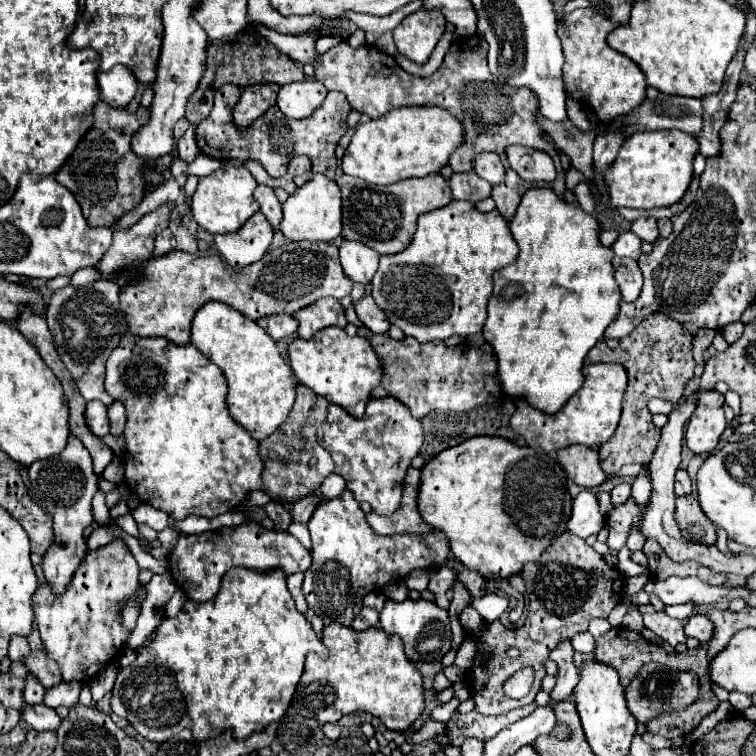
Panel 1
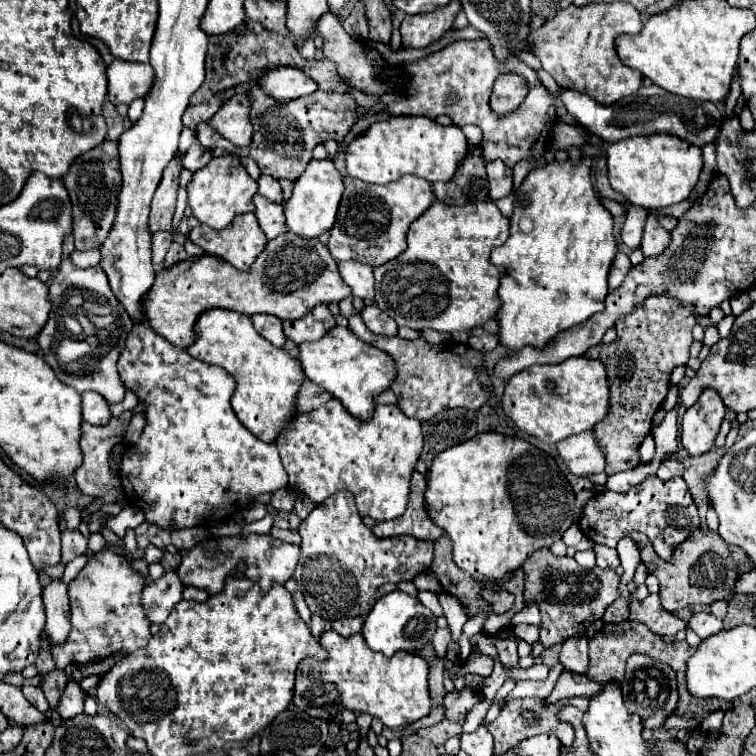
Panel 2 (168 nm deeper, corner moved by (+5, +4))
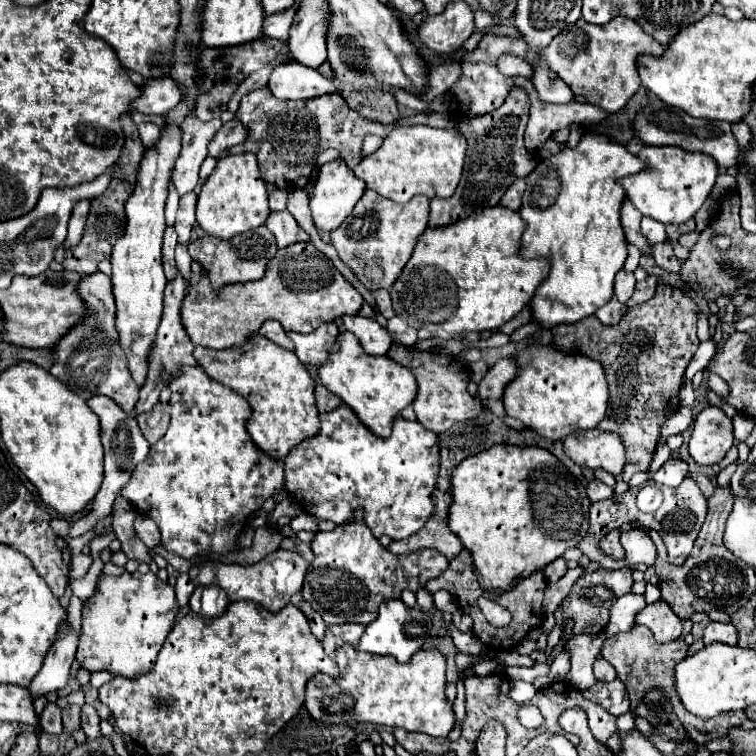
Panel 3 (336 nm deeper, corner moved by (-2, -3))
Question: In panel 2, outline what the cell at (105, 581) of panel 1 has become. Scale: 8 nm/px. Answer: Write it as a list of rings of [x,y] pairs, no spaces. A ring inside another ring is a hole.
[[[110,550],[92,554],[88,564],[68,586],[72,630],[62,648],[52,648],[56,666],[64,670],[68,664],[86,664],[116,652],[130,654],[146,648],[152,634],[150,620],[142,606],[144,584],[146,580],[130,568],[130,562],[124,556]]]

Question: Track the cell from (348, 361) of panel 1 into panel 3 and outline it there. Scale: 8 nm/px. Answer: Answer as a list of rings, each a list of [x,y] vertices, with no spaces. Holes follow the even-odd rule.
[[[349,331],[337,335],[337,343],[329,349],[329,359],[317,369],[319,381],[339,395],[343,403],[347,403],[355,415],[361,419],[361,423],[371,429],[377,437],[387,437],[391,433],[393,417],[399,415],[399,411],[413,403],[417,395],[417,383],[411,373],[411,369],[391,361],[389,357],[381,355],[369,355],[357,341],[357,337]]]

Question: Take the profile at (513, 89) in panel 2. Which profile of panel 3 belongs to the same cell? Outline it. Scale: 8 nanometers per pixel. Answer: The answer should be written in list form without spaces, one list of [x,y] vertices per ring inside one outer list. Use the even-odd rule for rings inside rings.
[[[513,87],[505,103],[493,113],[487,113],[479,119],[455,121],[457,129],[461,129],[461,133],[465,135],[469,143],[467,159],[463,165],[463,177],[453,197],[431,201],[431,215],[429,215],[431,227],[449,225],[449,223],[469,217],[475,211],[497,205],[505,189],[517,177],[525,179],[531,173],[531,169],[535,167],[535,159],[533,155],[527,153],[523,145],[523,131],[527,125],[527,117],[529,117],[529,93],[523,87]]]

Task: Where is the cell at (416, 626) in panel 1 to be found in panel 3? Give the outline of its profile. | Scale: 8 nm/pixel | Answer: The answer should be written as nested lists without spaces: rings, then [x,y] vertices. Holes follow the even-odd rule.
[[[387,599],[379,607],[379,615],[373,623],[367,625],[365,635],[359,639],[357,649],[373,655],[393,655],[399,663],[407,663],[413,653],[423,649],[423,643],[431,637],[433,623],[427,613],[417,607],[407,607],[401,599]]]

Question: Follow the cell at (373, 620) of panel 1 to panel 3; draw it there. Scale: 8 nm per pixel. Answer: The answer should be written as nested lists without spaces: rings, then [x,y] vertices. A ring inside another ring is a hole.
[[[345,623],[345,625],[337,625],[337,627],[329,627],[333,631],[333,635],[337,637],[339,643],[347,643],[347,645],[357,645],[365,627],[355,625],[355,623]]]

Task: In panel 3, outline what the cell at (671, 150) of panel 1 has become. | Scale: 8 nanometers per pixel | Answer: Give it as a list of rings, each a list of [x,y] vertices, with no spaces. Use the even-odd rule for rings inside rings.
[[[645,145],[637,157],[645,163],[645,169],[637,175],[623,177],[623,185],[631,203],[647,217],[661,223],[683,223],[695,215],[711,193],[717,177],[717,163],[709,155],[689,153],[681,147],[649,147]]]

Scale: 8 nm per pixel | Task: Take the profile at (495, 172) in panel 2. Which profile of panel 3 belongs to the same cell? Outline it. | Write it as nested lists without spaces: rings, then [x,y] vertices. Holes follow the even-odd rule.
[[[515,179],[513,185],[505,191],[505,195],[501,197],[501,205],[513,209],[513,211],[519,211],[521,207],[521,195],[525,191],[525,179]]]

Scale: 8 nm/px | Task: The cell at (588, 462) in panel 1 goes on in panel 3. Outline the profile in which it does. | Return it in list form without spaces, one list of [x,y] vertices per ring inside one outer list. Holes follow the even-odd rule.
[[[585,431],[581,435],[569,435],[563,441],[565,455],[583,469],[603,469],[615,477],[621,475],[625,463],[625,447],[615,433]]]

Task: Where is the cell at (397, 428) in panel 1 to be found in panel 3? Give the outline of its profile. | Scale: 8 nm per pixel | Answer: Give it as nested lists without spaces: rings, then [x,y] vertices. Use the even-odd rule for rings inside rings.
[[[339,405],[331,413],[319,413],[321,427],[313,439],[299,443],[285,459],[285,489],[289,495],[311,515],[329,519],[335,525],[345,523],[357,507],[365,511],[365,523],[375,537],[389,535],[391,539],[405,539],[417,533],[433,511],[431,493],[435,489],[439,473],[439,441],[437,435],[417,421],[395,417],[393,431],[387,439],[373,435],[357,415],[347,407]]]

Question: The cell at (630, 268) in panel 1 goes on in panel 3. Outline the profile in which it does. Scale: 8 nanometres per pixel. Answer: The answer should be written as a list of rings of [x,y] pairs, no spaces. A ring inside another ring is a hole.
[[[621,269],[619,275],[615,277],[615,297],[619,299],[619,303],[625,305],[631,299],[633,291],[635,291],[635,277],[633,277],[633,273]]]

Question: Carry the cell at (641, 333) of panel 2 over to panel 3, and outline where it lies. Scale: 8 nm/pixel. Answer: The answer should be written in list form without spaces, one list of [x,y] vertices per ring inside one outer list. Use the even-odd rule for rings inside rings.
[[[659,283],[655,295],[641,305],[629,307],[627,313],[623,315],[621,323],[615,327],[601,325],[601,321],[595,315],[591,315],[591,317],[581,319],[579,323],[557,325],[551,329],[553,341],[559,349],[583,353],[583,355],[603,363],[603,367],[605,367],[611,399],[609,399],[607,415],[601,421],[599,429],[617,433],[625,445],[627,461],[625,461],[625,467],[621,473],[623,481],[629,481],[635,473],[649,469],[655,447],[657,447],[657,439],[659,439],[659,427],[669,415],[673,415],[679,409],[679,389],[683,383],[683,375],[685,375],[685,369],[687,369],[689,361],[693,359],[695,351],[699,349],[697,315],[699,315],[699,307],[689,295],[685,295],[681,289]]]

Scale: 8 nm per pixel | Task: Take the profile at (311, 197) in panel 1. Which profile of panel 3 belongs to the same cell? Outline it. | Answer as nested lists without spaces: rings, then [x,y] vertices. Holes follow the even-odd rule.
[[[333,161],[333,163],[325,163],[319,173],[315,175],[315,185],[313,185],[313,195],[309,199],[309,207],[313,213],[313,223],[317,227],[317,231],[325,231],[331,233],[335,231],[353,211],[355,203],[361,199],[365,191],[365,183],[361,179],[357,179],[353,175],[353,171],[349,167],[345,167],[343,161]]]

